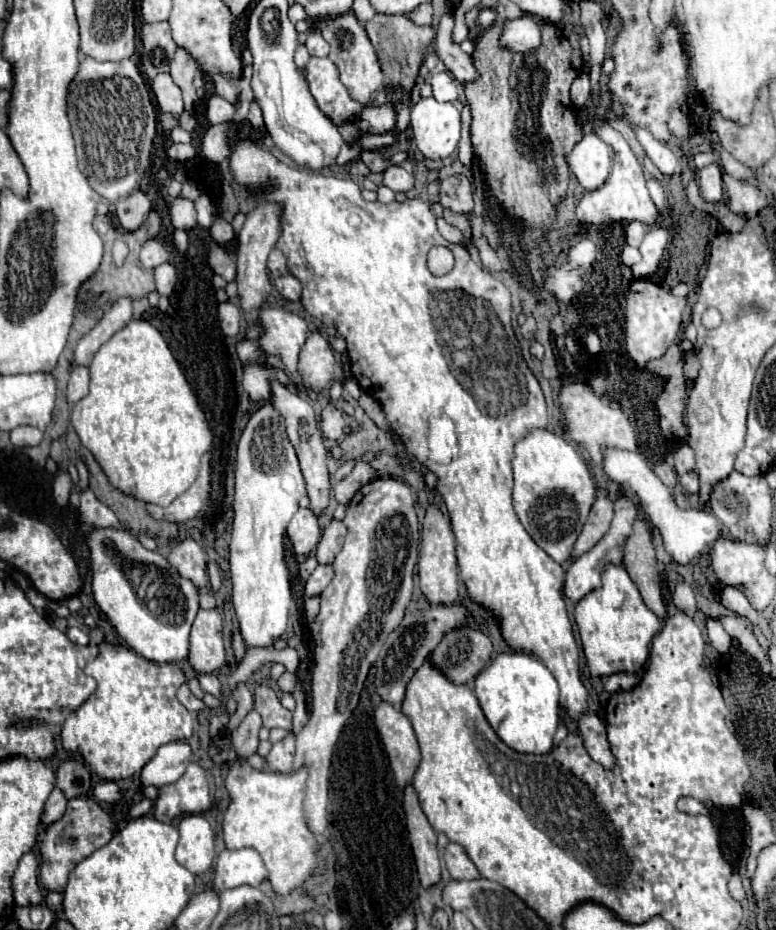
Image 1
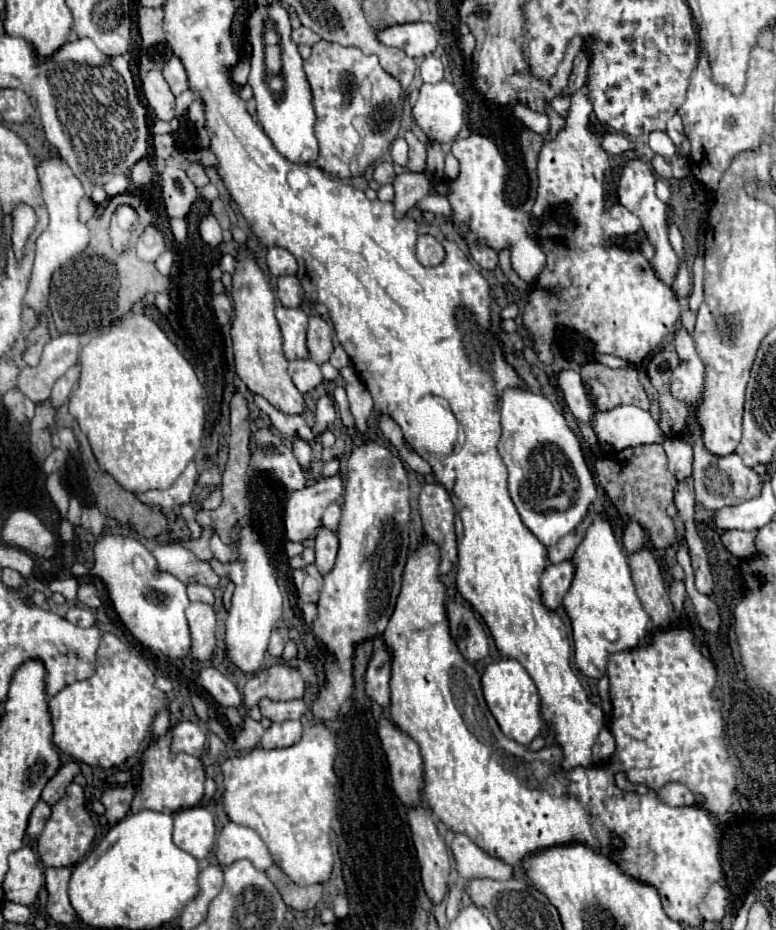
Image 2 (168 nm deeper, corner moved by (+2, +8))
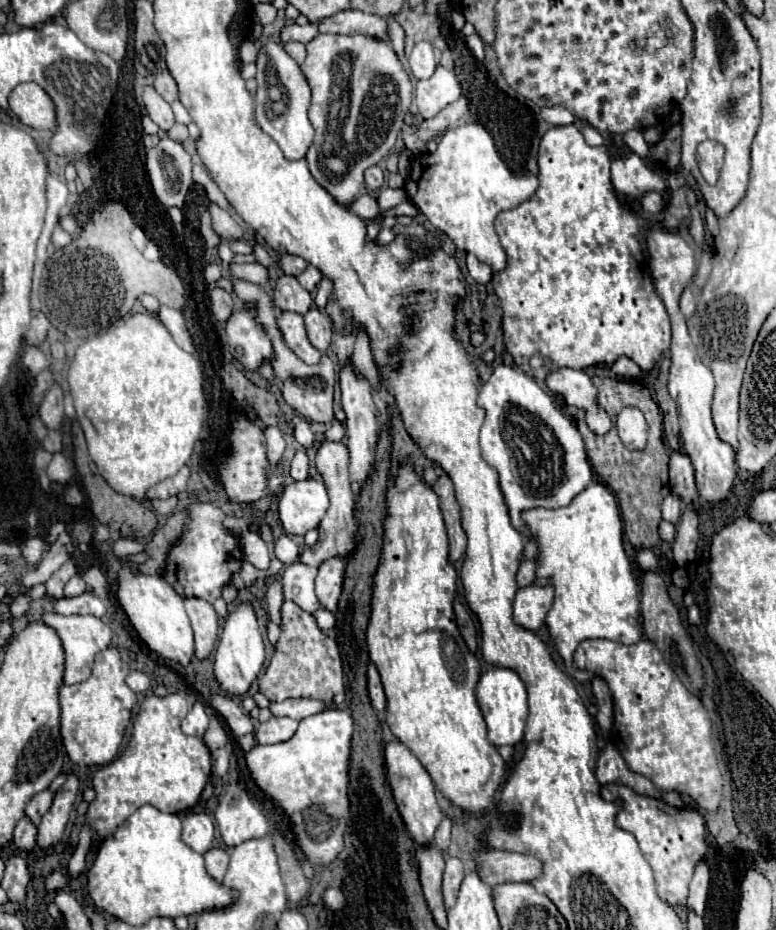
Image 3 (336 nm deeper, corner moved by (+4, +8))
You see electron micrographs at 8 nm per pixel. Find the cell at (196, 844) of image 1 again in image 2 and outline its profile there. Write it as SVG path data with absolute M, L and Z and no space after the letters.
M204 807L174 813L174 843L196 859L204 859L214 847L214 817Z

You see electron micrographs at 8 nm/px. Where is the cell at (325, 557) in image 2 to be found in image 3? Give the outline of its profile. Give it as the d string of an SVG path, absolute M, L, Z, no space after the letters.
M330 559L320 565L318 577L316 577L316 595L328 611L336 611L338 597L342 591L344 581L344 563L340 559Z

